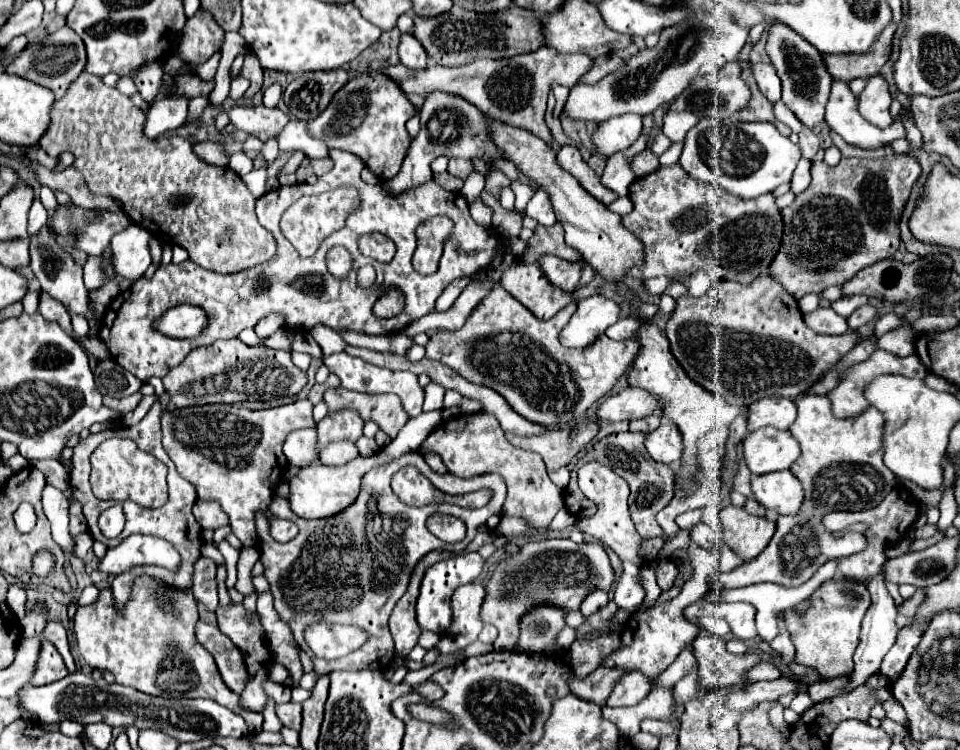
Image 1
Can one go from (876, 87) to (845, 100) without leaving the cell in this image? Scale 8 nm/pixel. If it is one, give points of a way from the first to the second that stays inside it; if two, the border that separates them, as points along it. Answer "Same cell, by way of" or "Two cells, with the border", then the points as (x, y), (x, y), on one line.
Two cells, with the border (859, 96), (859, 112), (872, 125), (887, 129), (894, 120)

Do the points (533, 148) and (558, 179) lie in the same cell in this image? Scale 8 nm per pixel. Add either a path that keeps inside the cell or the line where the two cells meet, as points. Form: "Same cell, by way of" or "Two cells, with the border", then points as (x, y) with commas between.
Same cell, by way of (544, 165)

